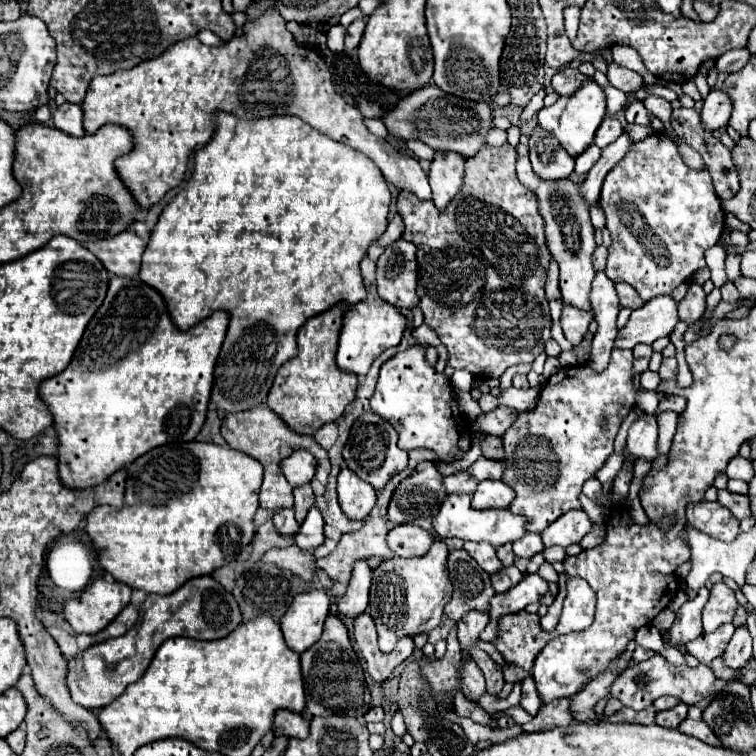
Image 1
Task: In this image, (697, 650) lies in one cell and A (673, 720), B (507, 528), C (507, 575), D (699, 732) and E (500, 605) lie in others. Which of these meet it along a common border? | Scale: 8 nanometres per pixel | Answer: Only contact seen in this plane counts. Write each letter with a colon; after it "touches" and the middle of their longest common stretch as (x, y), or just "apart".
A: apart
B: apart
C: apart
D: apart
E: apart

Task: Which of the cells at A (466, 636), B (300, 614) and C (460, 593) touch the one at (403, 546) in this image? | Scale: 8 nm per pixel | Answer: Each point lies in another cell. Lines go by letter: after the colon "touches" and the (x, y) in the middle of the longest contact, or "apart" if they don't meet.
A: apart
B: apart
C: apart

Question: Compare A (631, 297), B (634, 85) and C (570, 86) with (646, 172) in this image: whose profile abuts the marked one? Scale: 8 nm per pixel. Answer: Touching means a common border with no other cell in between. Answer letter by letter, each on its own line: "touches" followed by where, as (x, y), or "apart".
A: touches (633, 289)
B: apart
C: apart

